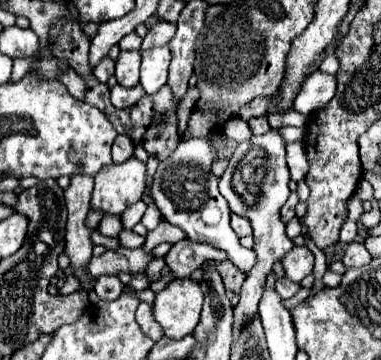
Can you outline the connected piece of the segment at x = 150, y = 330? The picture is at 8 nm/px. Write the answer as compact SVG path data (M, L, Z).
M141 302L139 308L137 308L137 320L139 320L141 330L143 330L147 336L151 336L155 342L163 338L163 330L159 328L159 324L157 324L155 318L153 318L153 304Z

